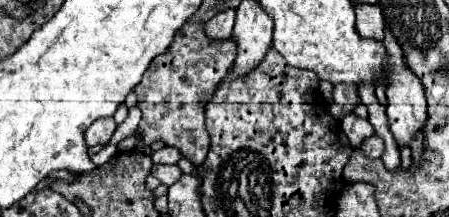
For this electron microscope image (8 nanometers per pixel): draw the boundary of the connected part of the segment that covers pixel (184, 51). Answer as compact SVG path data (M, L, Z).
M184 24L162 56L156 56L146 70L142 82L134 88L138 94L138 108L142 110L140 120L140 142L152 144L156 140L178 148L194 166L200 166L210 148L210 136L204 124L206 104L212 98L216 86L226 78L236 58L234 40L218 42L204 34L204 24Z

